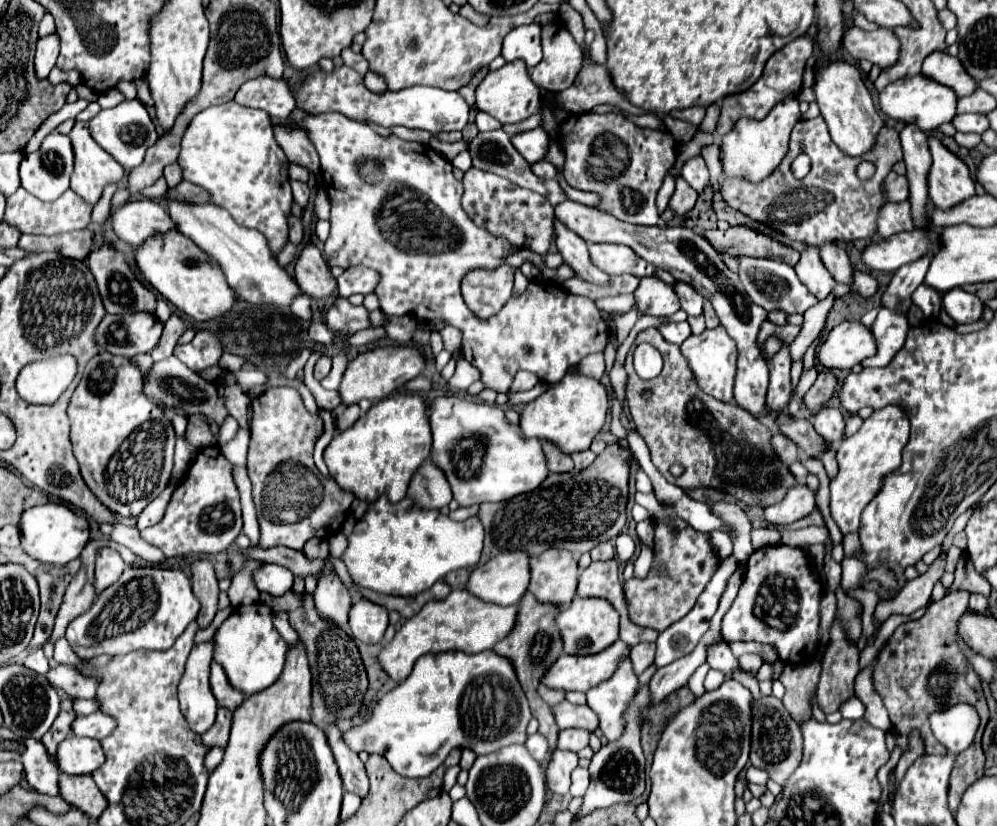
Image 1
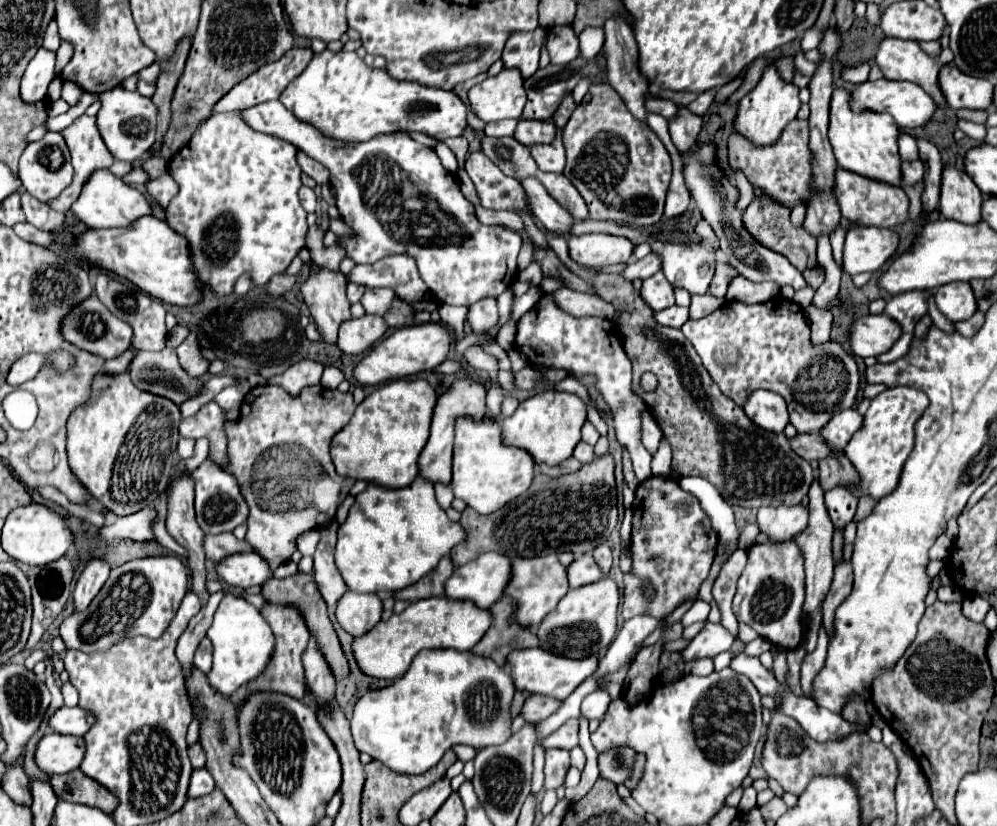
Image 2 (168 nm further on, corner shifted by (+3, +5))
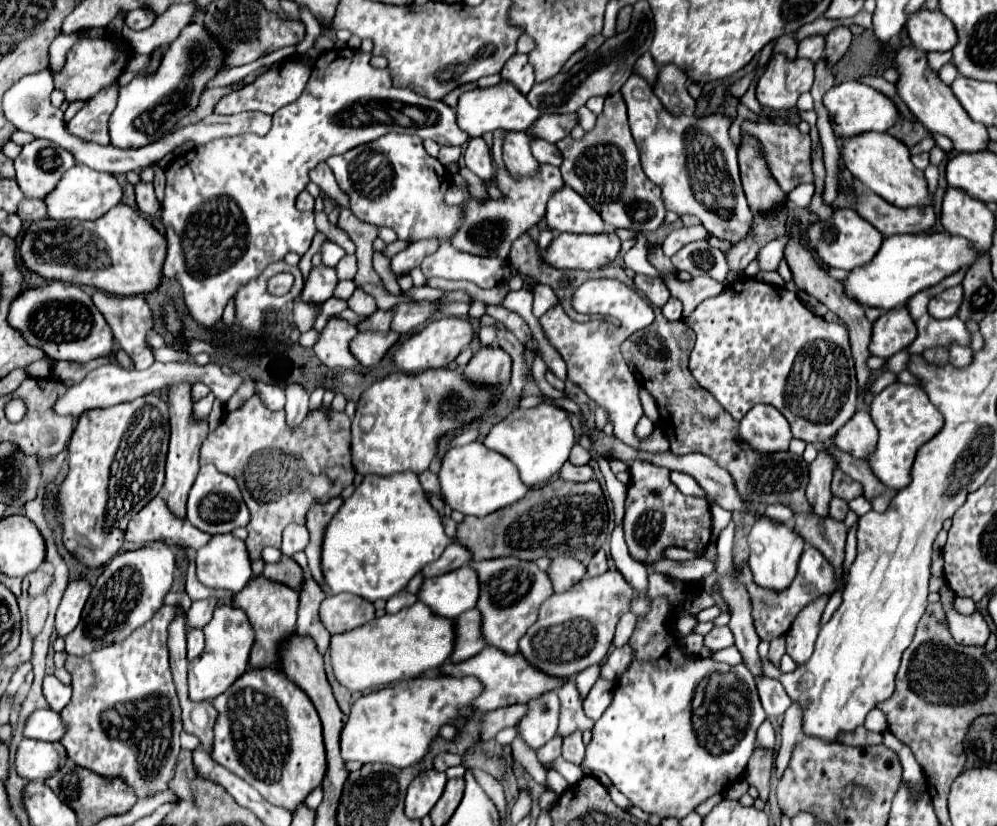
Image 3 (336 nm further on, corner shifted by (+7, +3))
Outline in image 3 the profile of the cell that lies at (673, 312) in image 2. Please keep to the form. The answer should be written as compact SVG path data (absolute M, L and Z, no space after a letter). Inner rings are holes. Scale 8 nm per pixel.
M671 296L669 302L663 306L663 314L667 320L679 320L681 318L681 302Z

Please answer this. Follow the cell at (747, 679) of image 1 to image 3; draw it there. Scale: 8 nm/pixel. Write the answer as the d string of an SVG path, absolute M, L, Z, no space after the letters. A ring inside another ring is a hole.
M755 750L745 772L745 780L759 790L759 798L767 804L769 786L773 778L773 754L765 750Z

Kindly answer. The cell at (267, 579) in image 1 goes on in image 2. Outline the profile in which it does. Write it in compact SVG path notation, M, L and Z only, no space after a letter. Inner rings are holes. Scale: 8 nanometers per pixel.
M233 554L221 560L217 566L219 578L229 582L231 586L239 586L243 590L251 586L263 586L273 574L269 564L259 554Z

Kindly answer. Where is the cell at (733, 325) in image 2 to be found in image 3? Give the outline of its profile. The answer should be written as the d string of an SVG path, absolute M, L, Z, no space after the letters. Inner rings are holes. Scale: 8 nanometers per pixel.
M743 276L725 286L721 294L703 300L695 312L683 320L697 334L689 360L693 378L701 388L711 392L735 420L741 420L755 404L771 404L789 420L795 438L807 444L823 444L855 414L857 378L847 328L841 322L829 322L809 312L795 292Z

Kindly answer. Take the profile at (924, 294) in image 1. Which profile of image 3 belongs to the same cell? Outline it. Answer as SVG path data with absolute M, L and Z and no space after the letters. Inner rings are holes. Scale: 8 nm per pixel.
M955 344L949 352L949 364L953 364L953 366L963 368L963 366L969 366L971 360L973 360L973 350L971 348L963 348L963 346Z

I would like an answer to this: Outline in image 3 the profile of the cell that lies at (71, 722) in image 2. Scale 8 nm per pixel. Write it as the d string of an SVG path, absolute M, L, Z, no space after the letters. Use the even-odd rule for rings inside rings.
M51 708L35 710L33 714L29 714L25 722L23 736L33 740L43 740L43 742L57 742L63 736L61 716Z

